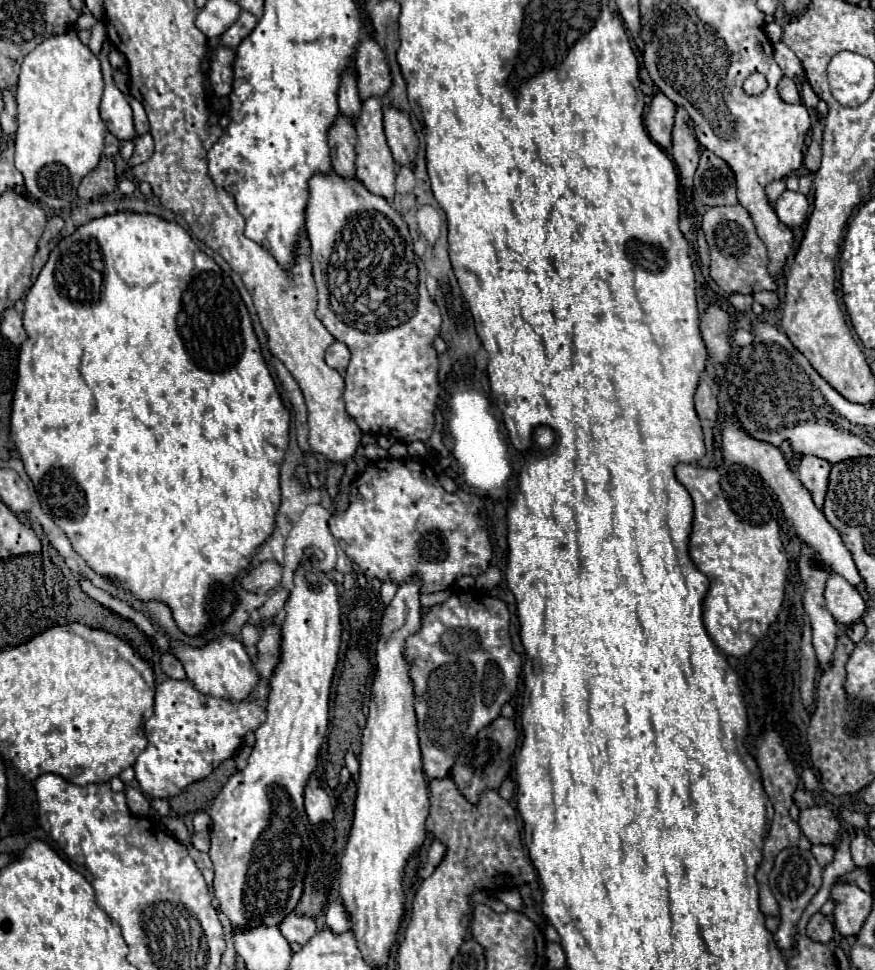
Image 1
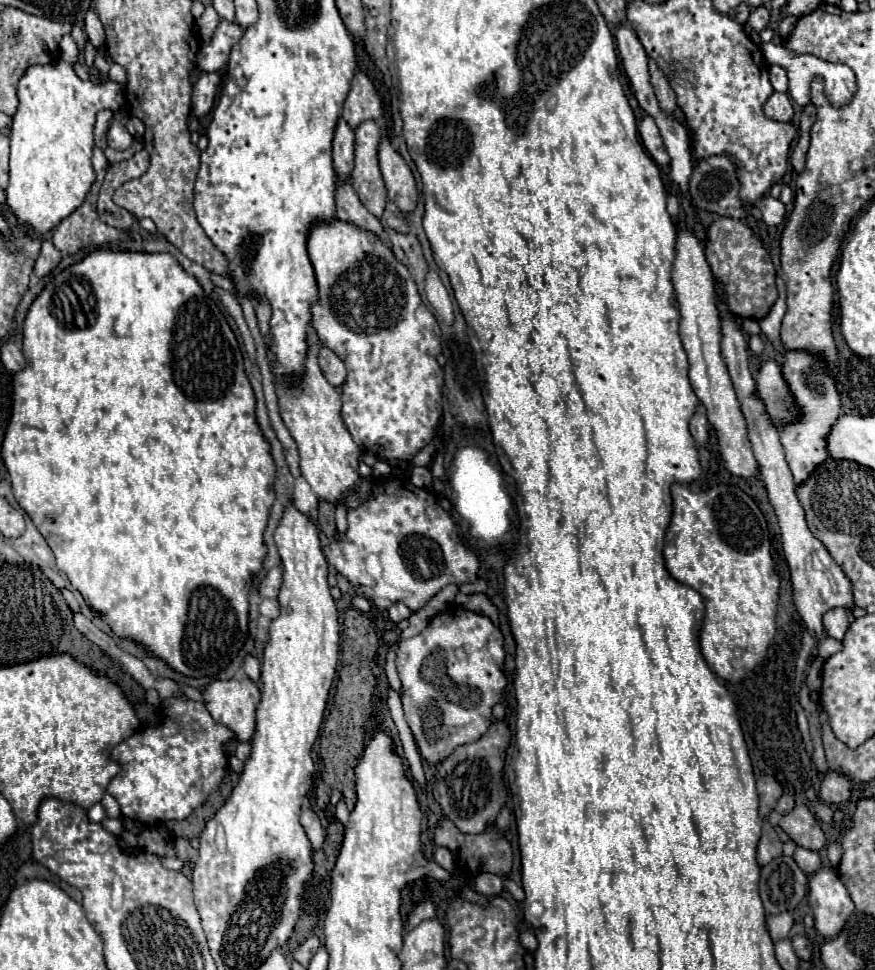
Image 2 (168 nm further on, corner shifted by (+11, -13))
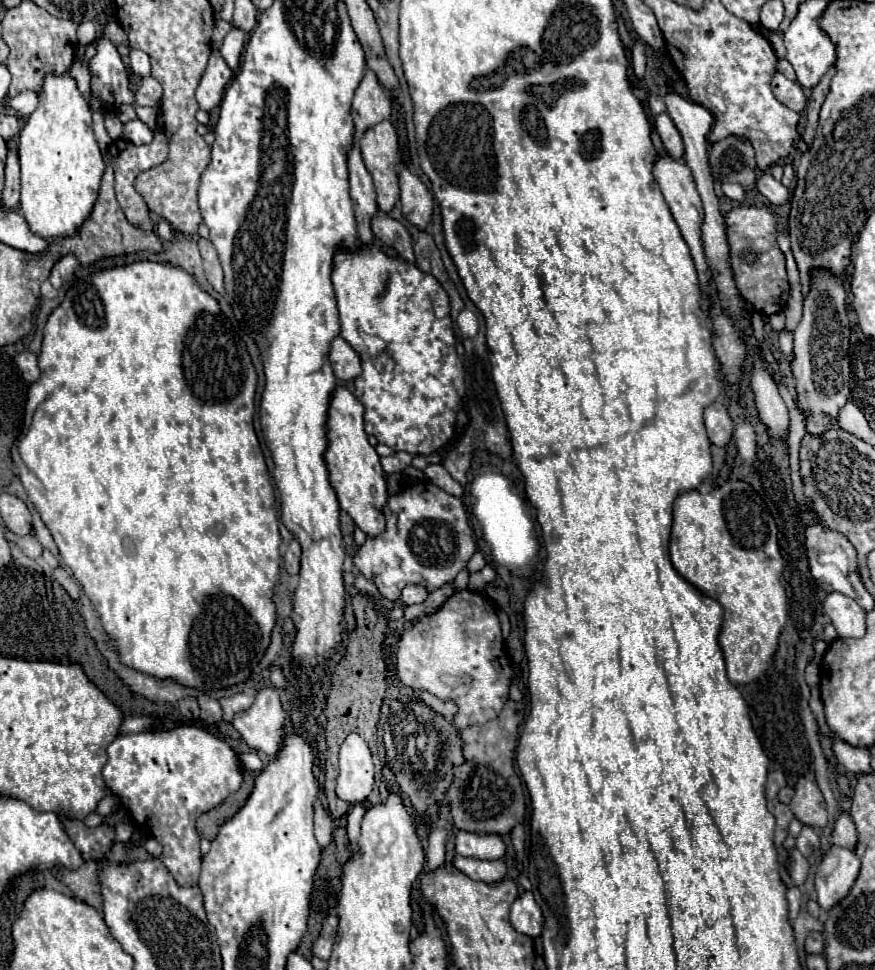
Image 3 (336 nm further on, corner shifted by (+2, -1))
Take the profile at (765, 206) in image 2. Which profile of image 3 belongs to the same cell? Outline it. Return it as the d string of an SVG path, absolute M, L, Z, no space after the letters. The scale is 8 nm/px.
M769 172L761 174L761 178L755 184L755 190L761 192L771 204L777 204L777 206L785 204L789 200L789 190L781 182L773 180L773 176Z

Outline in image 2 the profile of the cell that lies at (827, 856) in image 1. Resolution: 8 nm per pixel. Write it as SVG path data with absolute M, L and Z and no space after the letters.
M802 846L796 848L794 860L796 860L796 864L802 868L802 872L808 874L808 876L812 876L812 874L820 868L820 856L818 856L818 852L806 850L806 848L802 848Z

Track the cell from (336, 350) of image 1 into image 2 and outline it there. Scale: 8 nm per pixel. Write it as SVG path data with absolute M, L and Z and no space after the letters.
M326 346L320 348L318 352L318 364L320 364L320 370L324 374L324 378L332 384L332 386L342 386L344 380L346 380L346 368L344 368L344 362Z

